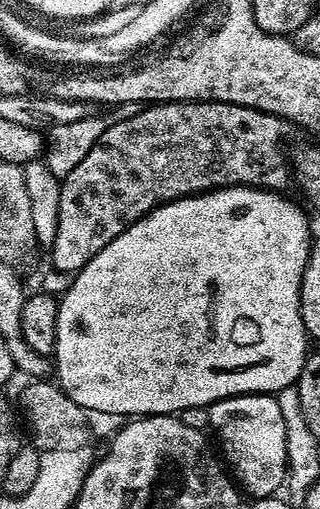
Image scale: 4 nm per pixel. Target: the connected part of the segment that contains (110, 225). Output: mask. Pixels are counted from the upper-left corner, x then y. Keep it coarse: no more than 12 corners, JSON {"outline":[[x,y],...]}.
{"outline":[[148,105],[61,180],[53,270],[173,199],[285,192],[287,124]]}

